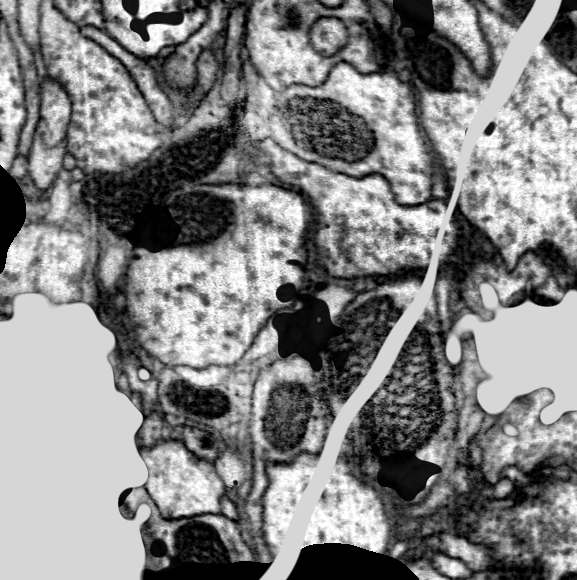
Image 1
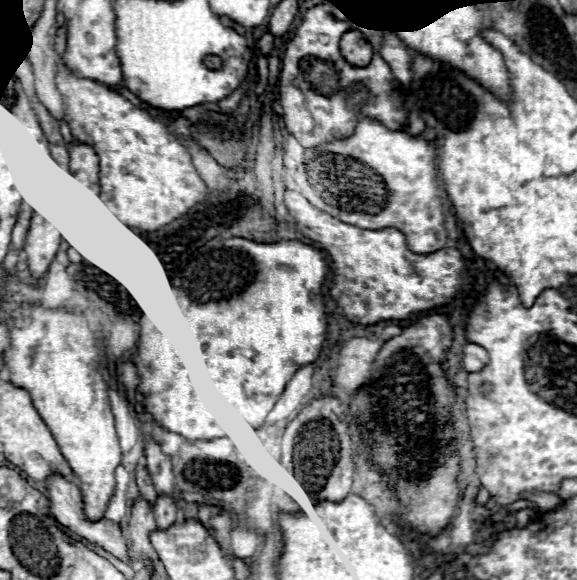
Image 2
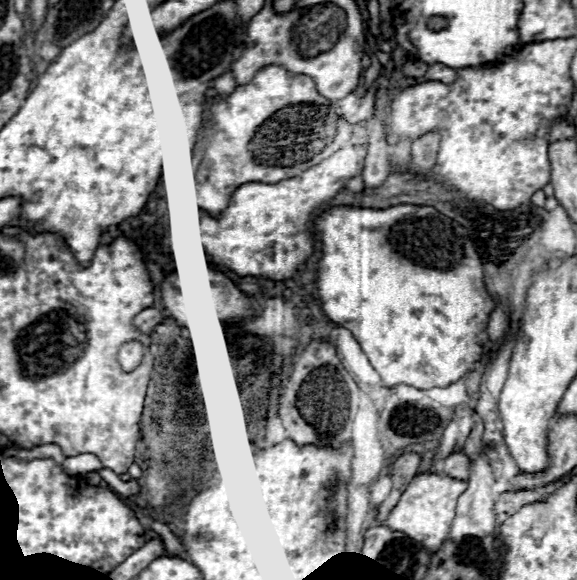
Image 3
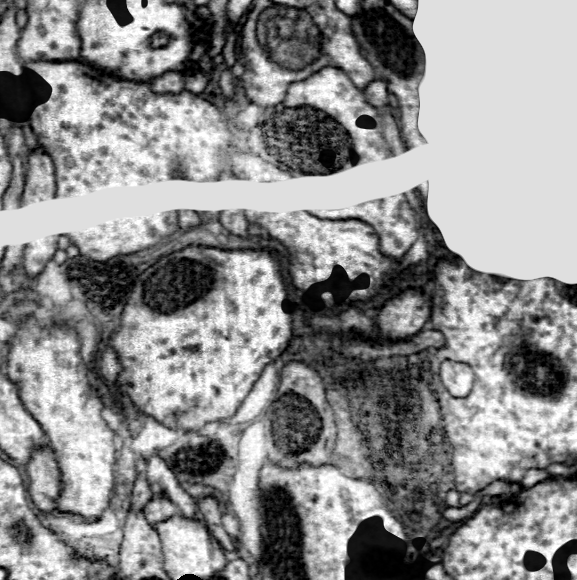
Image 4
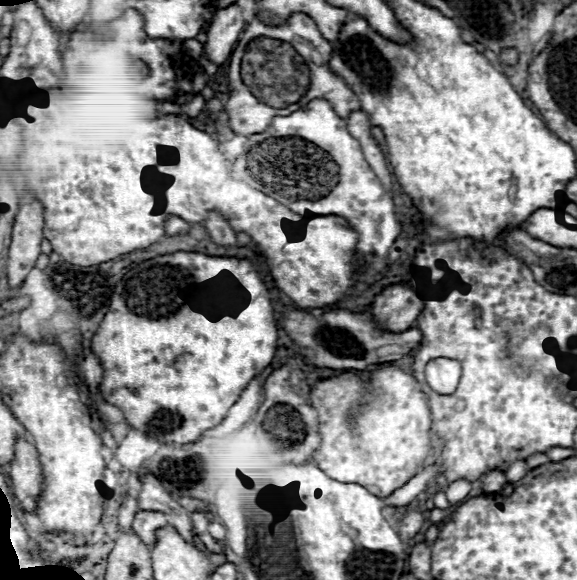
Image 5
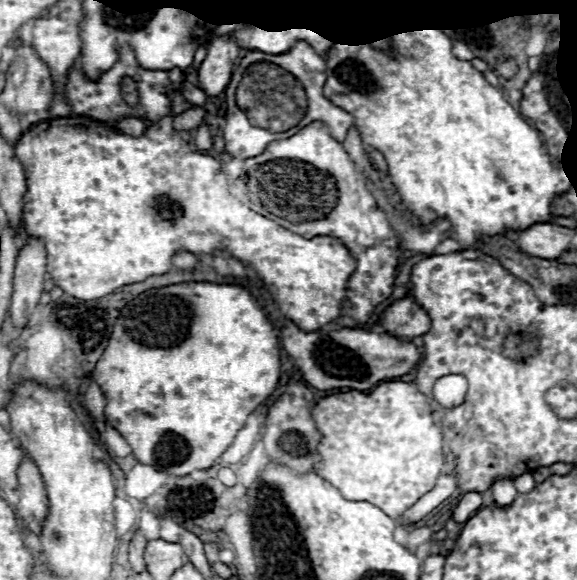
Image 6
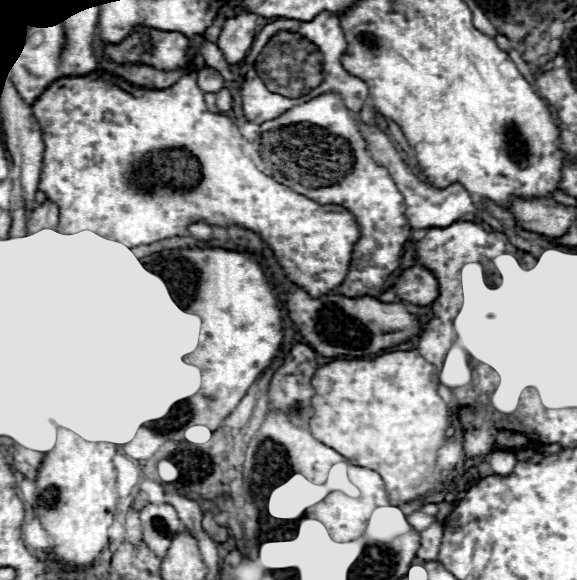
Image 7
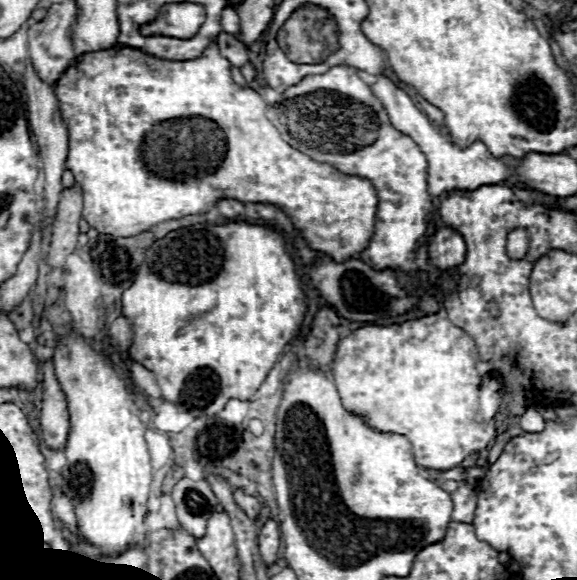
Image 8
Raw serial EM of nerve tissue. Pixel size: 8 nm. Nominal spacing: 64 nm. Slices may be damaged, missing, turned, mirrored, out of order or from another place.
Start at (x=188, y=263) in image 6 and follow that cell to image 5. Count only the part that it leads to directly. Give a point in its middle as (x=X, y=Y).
(x=175, y=226)

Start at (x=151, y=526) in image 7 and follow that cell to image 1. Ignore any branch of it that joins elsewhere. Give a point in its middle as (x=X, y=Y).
(x=150, y=431)

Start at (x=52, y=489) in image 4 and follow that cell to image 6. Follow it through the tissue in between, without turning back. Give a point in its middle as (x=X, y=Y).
(x=33, y=498)

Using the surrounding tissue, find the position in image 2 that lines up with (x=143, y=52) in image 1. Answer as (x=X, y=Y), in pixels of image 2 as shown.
(x=174, y=108)

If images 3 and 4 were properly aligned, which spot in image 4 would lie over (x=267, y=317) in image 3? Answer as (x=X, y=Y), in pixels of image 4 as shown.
(x=345, y=345)

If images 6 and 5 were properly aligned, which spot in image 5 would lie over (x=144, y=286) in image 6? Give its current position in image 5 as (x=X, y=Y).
(x=141, y=259)

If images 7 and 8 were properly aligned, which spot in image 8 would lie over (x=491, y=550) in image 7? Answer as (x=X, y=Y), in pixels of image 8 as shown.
(x=525, y=513)

